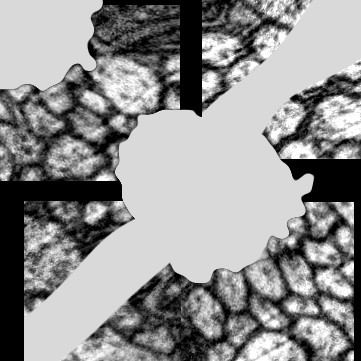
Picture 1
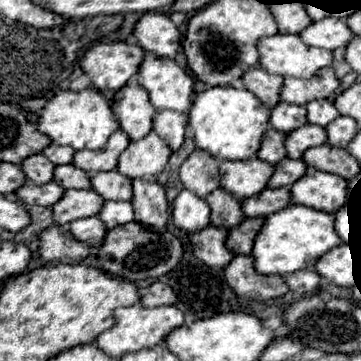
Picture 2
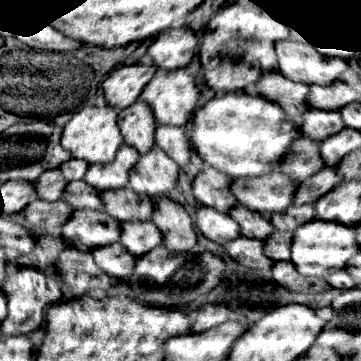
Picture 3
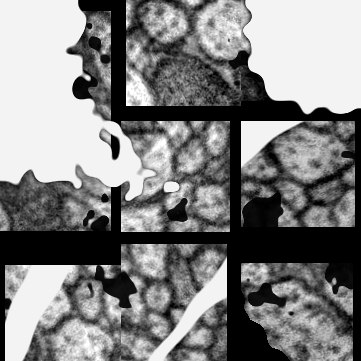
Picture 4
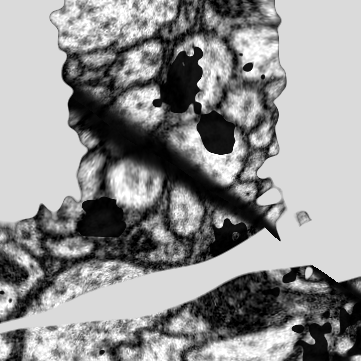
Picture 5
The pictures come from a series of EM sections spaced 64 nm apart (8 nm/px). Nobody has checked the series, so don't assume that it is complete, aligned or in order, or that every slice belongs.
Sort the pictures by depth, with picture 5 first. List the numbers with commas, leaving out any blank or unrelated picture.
5, 4, 1, 3, 2

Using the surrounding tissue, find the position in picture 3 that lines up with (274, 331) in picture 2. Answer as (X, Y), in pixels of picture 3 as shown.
(333, 316)

